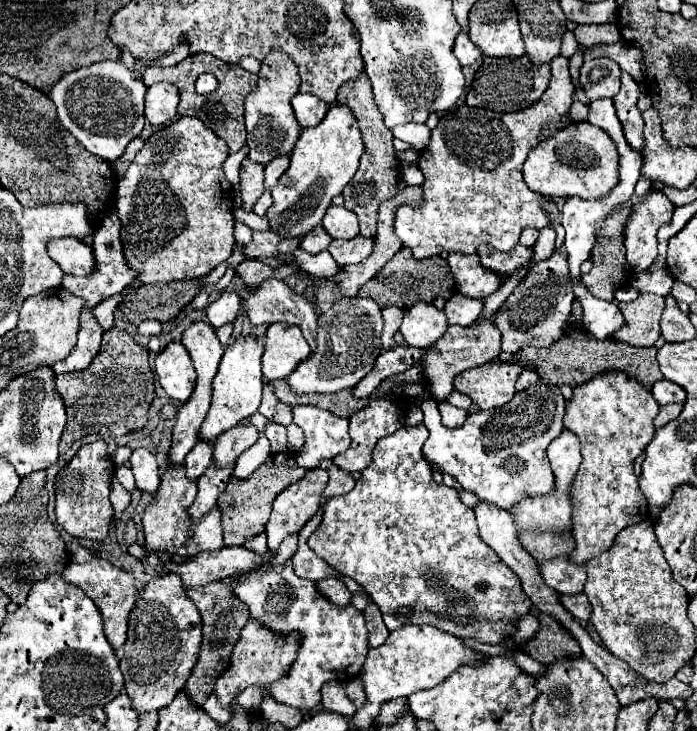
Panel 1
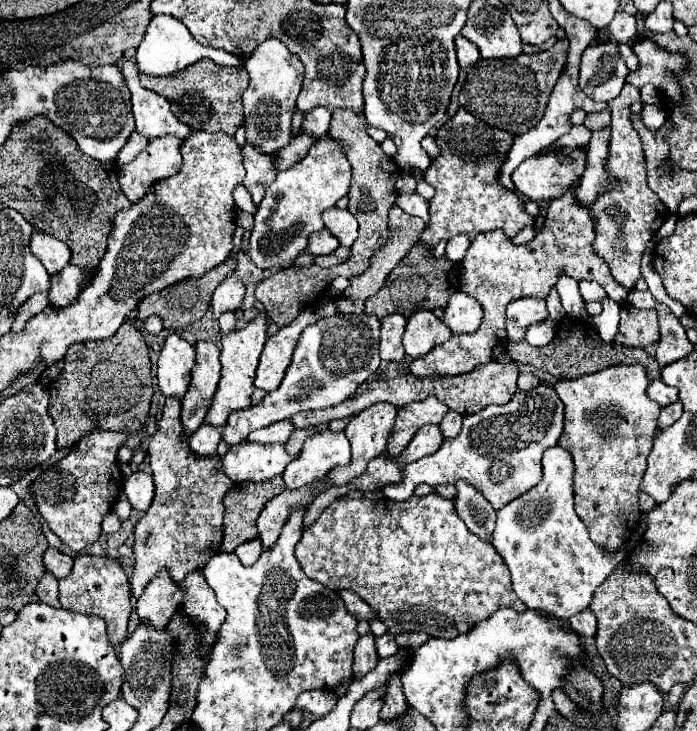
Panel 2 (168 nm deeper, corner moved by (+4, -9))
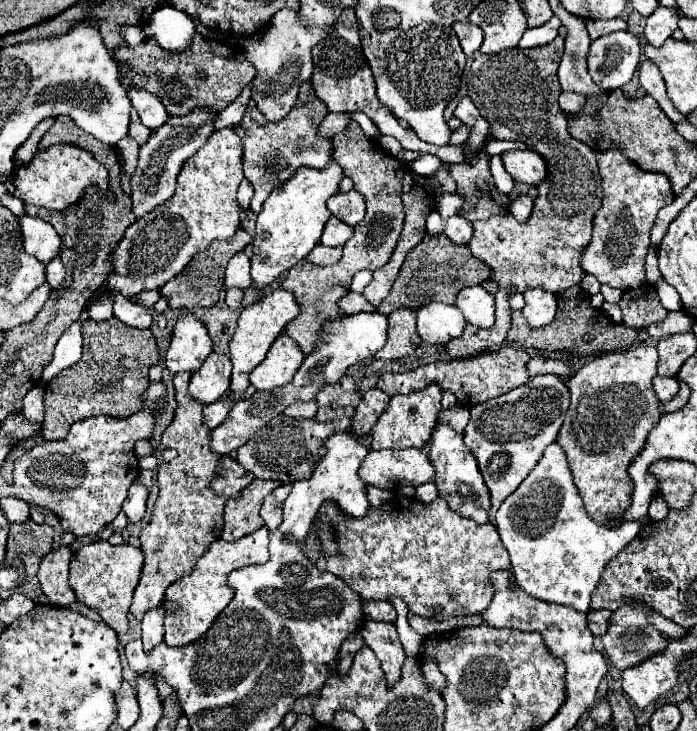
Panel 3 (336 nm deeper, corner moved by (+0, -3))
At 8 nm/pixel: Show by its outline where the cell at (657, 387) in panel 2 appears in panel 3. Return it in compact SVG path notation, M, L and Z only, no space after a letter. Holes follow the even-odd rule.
M660 375L654 377L654 391L662 403L670 401L678 393L678 387L680 385L676 377L660 377Z

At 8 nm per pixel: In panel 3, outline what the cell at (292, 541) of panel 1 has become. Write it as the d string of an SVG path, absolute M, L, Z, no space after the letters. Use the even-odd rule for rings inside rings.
M422 449L370 451L360 467L364 483L380 489L398 489L402 485L418 487L430 483L436 471Z

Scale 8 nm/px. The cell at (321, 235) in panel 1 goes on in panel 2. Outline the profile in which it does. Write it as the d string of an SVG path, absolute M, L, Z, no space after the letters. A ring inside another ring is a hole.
M322 229L322 231L310 235L310 239L308 239L308 249L306 249L306 251L312 253L312 255L328 255L328 253L332 253L336 247L338 247L338 239L334 239L334 237L330 235L330 231Z

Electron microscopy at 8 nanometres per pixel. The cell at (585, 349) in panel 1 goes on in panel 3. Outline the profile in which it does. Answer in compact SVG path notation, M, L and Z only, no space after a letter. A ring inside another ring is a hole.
M572 285L572 289L564 289L564 293L558 293L558 311L552 323L534 329L522 313L512 311L512 327L508 331L506 341L516 347L524 349L550 349L550 351L574 351L578 355L592 355L592 353L610 353L628 349L632 345L632 335L638 335L636 329L612 323L602 309L594 309L590 305L590 295L580 287Z

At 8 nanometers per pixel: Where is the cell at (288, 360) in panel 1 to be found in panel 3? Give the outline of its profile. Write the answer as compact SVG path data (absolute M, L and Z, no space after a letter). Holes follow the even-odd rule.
M282 333L270 347L266 359L252 369L250 383L256 391L272 391L292 381L294 373L302 365L304 355L296 341L292 341L286 333Z

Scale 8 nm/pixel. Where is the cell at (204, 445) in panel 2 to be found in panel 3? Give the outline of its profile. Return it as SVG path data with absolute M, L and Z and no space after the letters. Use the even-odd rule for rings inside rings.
M224 399L216 401L216 403L210 403L204 407L204 425L208 429L214 429L220 425L220 421L224 421L230 413L230 403L226 403Z

